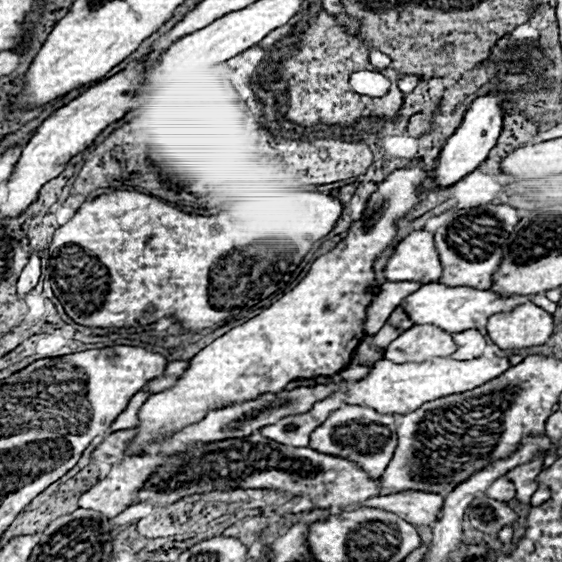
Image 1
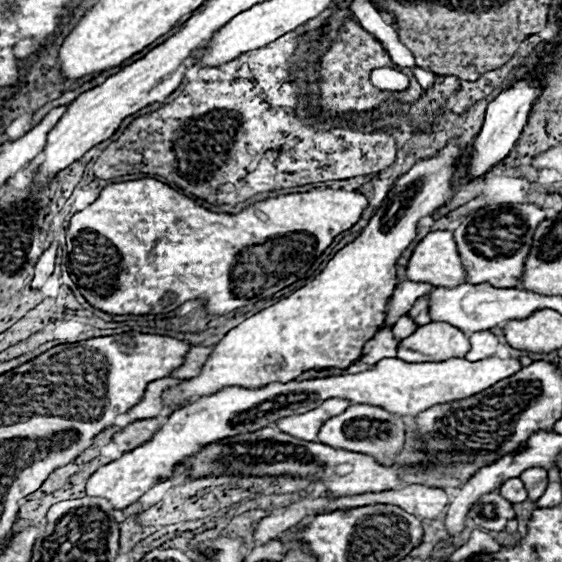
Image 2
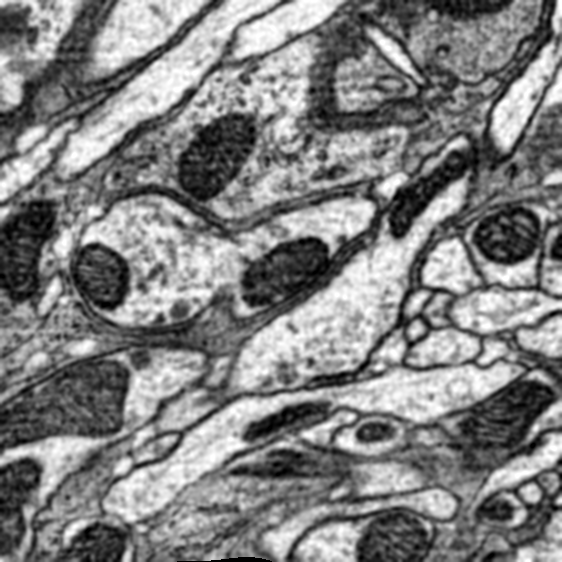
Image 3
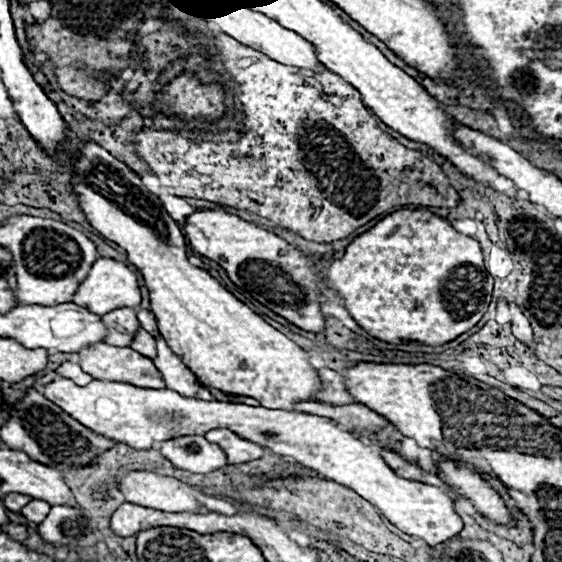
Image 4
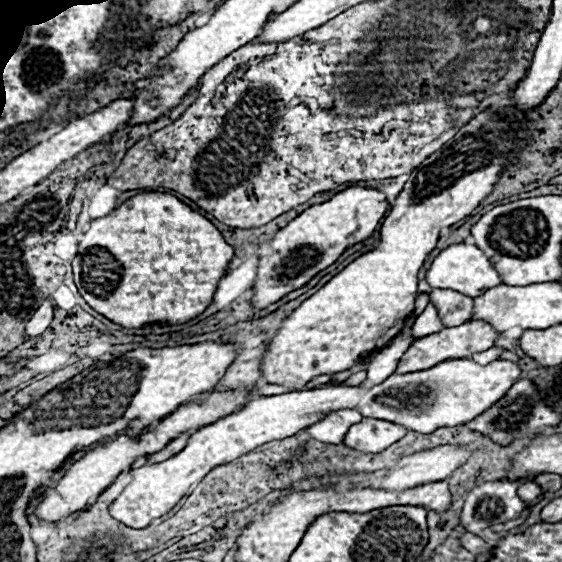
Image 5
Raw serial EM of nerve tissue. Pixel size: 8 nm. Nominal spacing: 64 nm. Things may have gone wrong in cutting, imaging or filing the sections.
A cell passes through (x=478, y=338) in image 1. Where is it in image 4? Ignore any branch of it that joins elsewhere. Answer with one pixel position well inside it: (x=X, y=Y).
(x=70, y=371)

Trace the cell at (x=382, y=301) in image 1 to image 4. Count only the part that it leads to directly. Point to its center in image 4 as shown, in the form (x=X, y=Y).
(x=146, y=321)

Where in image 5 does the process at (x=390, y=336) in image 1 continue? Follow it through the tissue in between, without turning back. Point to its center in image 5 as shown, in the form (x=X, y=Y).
(x=429, y=322)

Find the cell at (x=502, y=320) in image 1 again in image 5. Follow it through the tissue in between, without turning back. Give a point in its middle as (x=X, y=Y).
(x=552, y=347)

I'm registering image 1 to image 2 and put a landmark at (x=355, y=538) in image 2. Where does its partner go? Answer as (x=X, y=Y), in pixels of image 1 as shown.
(x=349, y=543)

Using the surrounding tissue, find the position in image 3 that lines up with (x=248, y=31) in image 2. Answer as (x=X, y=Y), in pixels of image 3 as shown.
(x=248, y=41)

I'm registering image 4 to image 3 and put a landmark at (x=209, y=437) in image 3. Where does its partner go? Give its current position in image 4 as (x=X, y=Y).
(x=356, y=455)

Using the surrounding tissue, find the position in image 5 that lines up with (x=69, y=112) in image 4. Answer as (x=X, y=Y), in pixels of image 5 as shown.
(x=495, y=93)

